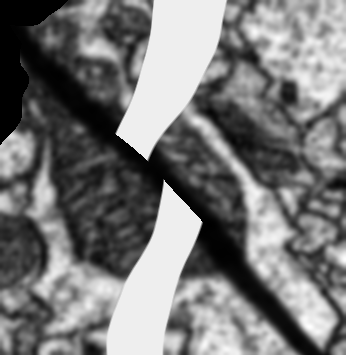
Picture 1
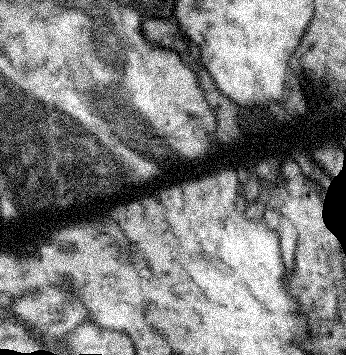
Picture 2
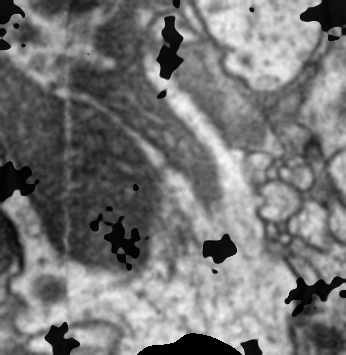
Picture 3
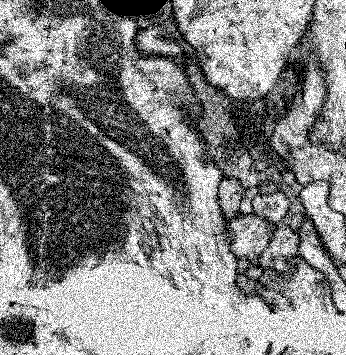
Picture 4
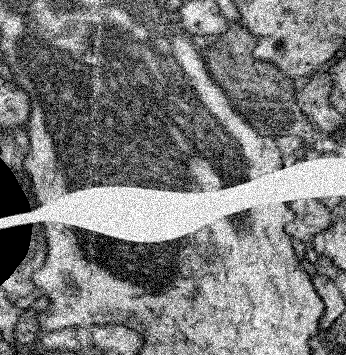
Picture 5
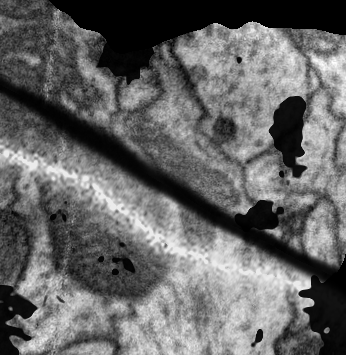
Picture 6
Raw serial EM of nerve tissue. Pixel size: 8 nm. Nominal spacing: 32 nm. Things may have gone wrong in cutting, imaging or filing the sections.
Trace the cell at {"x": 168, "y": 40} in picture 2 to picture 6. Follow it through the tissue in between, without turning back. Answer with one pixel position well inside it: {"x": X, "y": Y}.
{"x": 137, "y": 89}

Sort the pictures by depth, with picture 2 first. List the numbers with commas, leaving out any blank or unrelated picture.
2, 4, 3, 5, 1, 6

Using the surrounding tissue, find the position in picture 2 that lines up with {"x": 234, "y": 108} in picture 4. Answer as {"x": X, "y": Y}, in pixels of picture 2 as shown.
{"x": 247, "y": 118}

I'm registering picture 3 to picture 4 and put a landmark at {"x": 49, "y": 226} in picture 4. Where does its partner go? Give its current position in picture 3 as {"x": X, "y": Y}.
{"x": 71, "y": 230}

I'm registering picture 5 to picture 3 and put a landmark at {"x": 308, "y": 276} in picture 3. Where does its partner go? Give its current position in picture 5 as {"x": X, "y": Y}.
{"x": 332, "y": 298}

